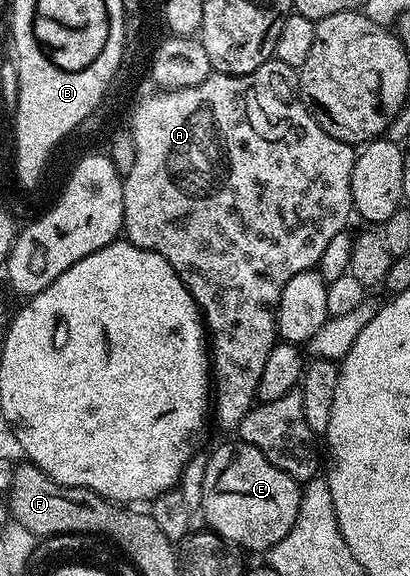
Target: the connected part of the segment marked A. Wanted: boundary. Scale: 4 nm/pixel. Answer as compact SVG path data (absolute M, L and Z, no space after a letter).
M271 60L260 64L260 68L256 68L256 72L248 72L247 74L219 74L211 73L209 78L205 78L200 84L195 86L185 86L181 94L173 94L171 91L156 93L150 101L145 102L138 111L138 117L132 120L132 133L134 135L134 143L136 144L136 164L132 164L132 172L128 172L124 176L122 191L124 192L124 234L129 241L134 242L140 248L156 252L160 256L164 256L164 260L168 260L168 264L172 264L172 268L180 276L180 280L184 280L184 284L188 288L188 292L196 300L199 310L202 311L204 325L208 331L209 337L212 339L212 418L218 421L218 426L222 430L237 431L238 425L244 420L244 416L256 405L258 396L258 385L260 384L260 376L264 372L264 363L268 360L268 352L272 352L276 335L278 333L278 301L284 292L284 284L288 284L288 280L292 280L292 276L296 276L305 270L313 270L317 267L320 256L324 256L324 248L328 248L328 243L332 241L332 236L343 233L347 229L346 221L352 218L354 209L354 201L352 200L352 168L354 167L355 147L348 142L341 142L332 136L328 136L328 132L324 132L324 128L320 128L320 124L308 112L308 108L302 102L302 95L298 92L298 76L295 67L284 64L277 60Z

